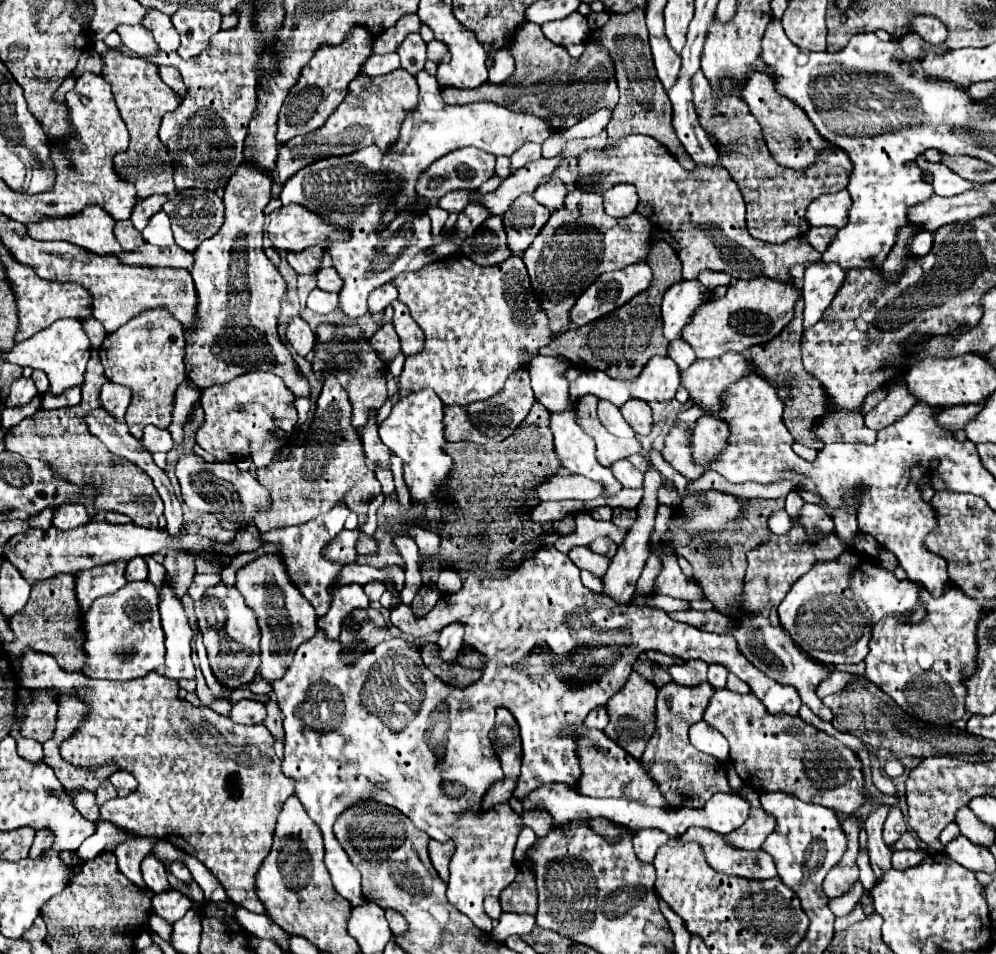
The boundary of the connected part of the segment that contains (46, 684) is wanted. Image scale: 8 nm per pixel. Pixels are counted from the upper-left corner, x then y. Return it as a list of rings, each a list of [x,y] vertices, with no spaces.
[[[26,650],[22,654],[22,668],[20,668],[20,684],[24,688],[30,688],[30,690],[50,690],[54,694],[72,694],[76,698],[80,698],[80,702],[84,702],[86,706],[86,714],[84,714],[84,720],[82,720],[82,726],[78,726],[78,730],[74,730],[74,734],[70,738],[66,738],[66,742],[62,742],[60,746],[60,754],[66,762],[70,762],[72,766],[78,766],[78,768],[84,768],[84,770],[96,770],[98,766],[102,764],[116,764],[118,770],[124,770],[128,774],[132,774],[138,782],[138,788],[128,794],[126,798],[116,798],[116,800],[108,800],[102,808],[100,808],[100,818],[104,820],[110,820],[112,824],[128,830],[128,832],[134,832],[134,834],[142,834],[142,836],[156,836],[156,838],[166,838],[168,842],[172,842],[176,848],[188,852],[190,856],[198,858],[218,880],[220,884],[224,886],[228,898],[240,906],[244,906],[246,910],[252,910],[256,914],[262,914],[266,912],[264,910],[264,904],[258,900],[256,896],[256,888],[254,888],[254,874],[258,872],[262,860],[266,858],[266,854],[270,852],[270,846],[272,846],[272,834],[274,834],[274,826],[276,826],[276,816],[284,804],[284,800],[294,794],[294,778],[286,778],[286,774],[282,774],[280,770],[280,760],[276,758],[274,754],[274,736],[268,732],[268,728],[264,724],[254,724],[254,726],[242,726],[242,724],[236,724],[230,720],[230,716],[222,716],[214,710],[210,710],[208,706],[194,706],[186,700],[182,700],[178,696],[178,682],[174,680],[166,680],[164,676],[156,674],[156,672],[150,672],[142,678],[134,678],[130,682],[110,682],[110,680],[94,680],[94,678],[88,678],[84,676],[82,672],[64,672],[58,662],[54,660],[54,656],[50,654],[42,654],[42,652],[36,652],[36,650]]]

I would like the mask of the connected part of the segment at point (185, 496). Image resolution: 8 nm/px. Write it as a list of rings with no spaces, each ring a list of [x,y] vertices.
[[[180,454],[176,464],[176,478],[180,480],[182,500],[192,510],[204,510],[210,514],[244,512],[246,520],[252,520],[256,512],[266,512],[270,504],[270,494],[250,472],[242,472],[232,462],[206,462],[198,454]]]

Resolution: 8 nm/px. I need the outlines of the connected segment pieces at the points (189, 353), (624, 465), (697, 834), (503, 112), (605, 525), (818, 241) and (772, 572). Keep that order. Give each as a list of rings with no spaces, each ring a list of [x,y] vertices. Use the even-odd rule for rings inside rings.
[[[246,162],[246,166],[238,166],[234,176],[224,186],[224,224],[220,226],[214,238],[202,240],[196,250],[196,262],[190,270],[194,278],[194,286],[198,292],[198,328],[196,332],[186,332],[186,376],[200,388],[210,388],[214,384],[226,384],[238,374],[246,374],[252,370],[264,370],[280,376],[286,386],[296,396],[310,396],[310,382],[298,370],[290,350],[280,340],[278,334],[278,316],[280,304],[286,294],[286,280],[278,272],[278,268],[268,260],[262,248],[262,232],[264,232],[264,208],[272,198],[272,182],[270,174],[258,166],[258,162]]]
[[[618,460],[612,466],[612,472],[624,488],[642,488],[642,472],[636,470],[628,460]]]
[[[690,828],[680,838],[682,842],[698,842],[710,862],[712,870],[722,874],[734,874],[750,880],[764,880],[776,876],[776,866],[766,850],[738,850],[726,844],[724,834],[710,832],[706,828]]]
[[[424,70],[416,76],[420,88],[418,110],[410,110],[410,114],[406,114],[398,142],[390,146],[388,154],[382,154],[382,150],[370,146],[354,154],[322,158],[320,162],[314,162],[312,166],[306,166],[300,172],[296,172],[282,186],[280,192],[282,204],[298,202],[308,210],[314,210],[314,214],[326,218],[326,222],[330,222],[332,226],[342,226],[350,230],[350,238],[344,238],[342,242],[326,242],[324,250],[330,254],[332,266],[342,278],[342,290],[338,292],[338,306],[334,310],[342,312],[348,318],[360,318],[368,312],[368,294],[374,288],[386,282],[394,282],[398,274],[416,272],[426,264],[424,250],[428,248],[428,242],[432,238],[430,216],[406,210],[406,202],[420,200],[416,194],[416,182],[422,170],[426,170],[432,162],[436,162],[444,154],[464,146],[474,146],[494,156],[500,154],[510,156],[524,142],[542,144],[552,134],[552,128],[540,118],[534,118],[532,114],[526,112],[512,112],[492,102],[450,106],[442,100],[436,78],[428,76],[430,74],[426,74]],[[348,194],[386,194],[388,200],[394,198],[396,204],[394,220],[386,224],[382,230],[378,230],[386,206],[382,206],[382,202],[376,202],[380,212],[380,218],[376,220],[374,214],[364,216],[364,210],[350,206]]]
[[[588,512],[574,514],[574,522],[576,522],[574,534],[562,536],[554,544],[562,552],[568,552],[572,546],[578,546],[578,544],[590,544],[598,536],[610,536],[616,544],[620,544],[622,538],[624,538],[624,534],[628,532],[626,528],[620,528],[620,526],[612,524],[612,522],[598,522]]]
[[[810,228],[808,234],[806,234],[806,240],[818,250],[818,252],[824,252],[828,242],[832,242],[834,238],[834,232],[822,232],[822,228]]]
[[[790,492],[786,496],[786,512],[790,514],[792,528],[788,534],[782,536],[770,536],[766,542],[762,542],[758,548],[748,552],[748,568],[744,576],[744,604],[742,614],[738,614],[740,628],[734,632],[734,638],[738,642],[740,652],[764,674],[774,678],[780,684],[790,684],[798,690],[802,702],[824,722],[832,722],[832,710],[822,704],[822,700],[816,696],[816,686],[830,674],[828,668],[818,666],[812,658],[802,654],[798,646],[794,646],[792,638],[786,634],[786,630],[778,622],[776,608],[782,602],[782,598],[788,594],[790,586],[814,566],[814,562],[820,560],[834,560],[844,550],[852,550],[854,542],[842,542],[836,538],[836,534],[830,534],[826,538],[810,536],[806,534],[806,528],[800,522],[800,510],[804,506],[802,498],[796,492]],[[806,538],[818,538],[818,542],[810,542]]]

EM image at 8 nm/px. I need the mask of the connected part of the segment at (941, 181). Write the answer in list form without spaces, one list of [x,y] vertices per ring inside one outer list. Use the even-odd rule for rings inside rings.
[[[920,154],[915,162],[920,168],[927,169],[930,172],[932,187],[934,193],[938,194],[938,196],[950,197],[952,194],[960,194],[960,192],[970,190],[970,188],[978,188],[978,184],[960,178],[956,172],[952,172],[944,164],[928,162],[924,154]]]

